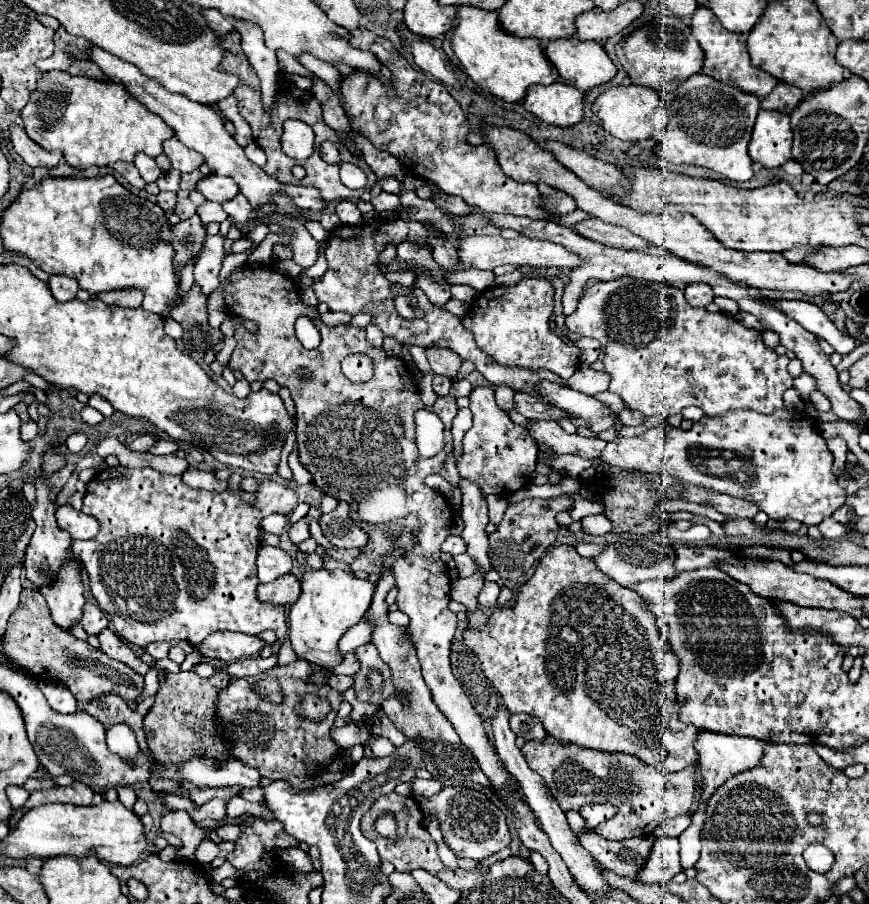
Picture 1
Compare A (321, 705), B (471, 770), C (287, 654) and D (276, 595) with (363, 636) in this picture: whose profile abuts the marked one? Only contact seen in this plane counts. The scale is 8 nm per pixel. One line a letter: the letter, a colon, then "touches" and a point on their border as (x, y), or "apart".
A: apart
B: touches (371, 626)
C: apart
D: apart

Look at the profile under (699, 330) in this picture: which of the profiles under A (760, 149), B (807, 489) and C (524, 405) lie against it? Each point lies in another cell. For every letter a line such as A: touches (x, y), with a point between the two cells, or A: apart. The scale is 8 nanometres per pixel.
A: apart
B: touches (744, 409)
C: apart

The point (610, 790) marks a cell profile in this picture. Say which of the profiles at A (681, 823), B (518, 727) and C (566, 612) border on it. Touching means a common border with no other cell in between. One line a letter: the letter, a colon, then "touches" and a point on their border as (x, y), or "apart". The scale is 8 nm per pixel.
A: touches (670, 818)
B: touches (536, 739)
C: touches (621, 752)

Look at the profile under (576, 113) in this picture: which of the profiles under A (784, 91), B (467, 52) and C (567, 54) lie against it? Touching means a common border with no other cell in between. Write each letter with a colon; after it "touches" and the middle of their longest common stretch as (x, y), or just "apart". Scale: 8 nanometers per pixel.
A: apart
B: touches (540, 84)
C: touches (572, 85)

